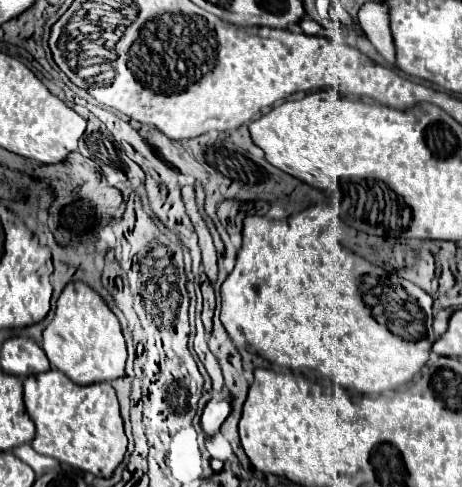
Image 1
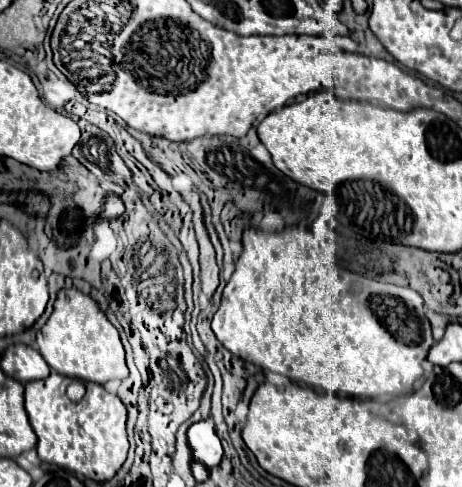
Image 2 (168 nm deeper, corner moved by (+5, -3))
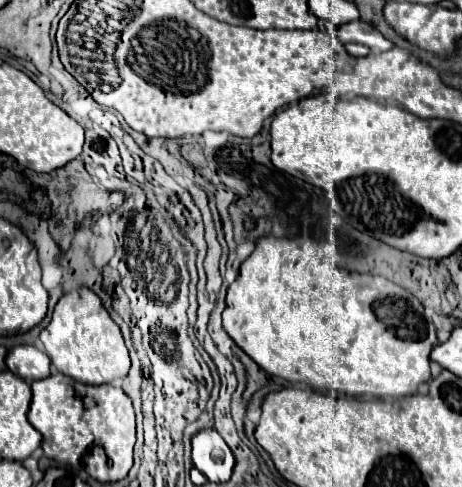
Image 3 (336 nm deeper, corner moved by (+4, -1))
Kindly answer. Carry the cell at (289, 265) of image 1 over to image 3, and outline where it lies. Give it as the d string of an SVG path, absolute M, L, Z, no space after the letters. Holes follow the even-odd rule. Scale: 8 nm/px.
M309 236L259 238L255 252L241 264L239 278L227 290L227 308L223 312L227 334L265 372L289 382L305 382L313 388L347 394L415 394L419 384L431 378L429 354L437 344L435 327L425 320L421 302L387 278L339 268L329 250L337 248L327 240Z

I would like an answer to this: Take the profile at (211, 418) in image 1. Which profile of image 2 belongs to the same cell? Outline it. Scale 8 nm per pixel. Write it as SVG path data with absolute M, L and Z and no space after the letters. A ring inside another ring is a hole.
M206 418L188 428L188 444L192 448L194 460L200 460L206 468L214 468L222 460L222 444L216 436L214 420Z

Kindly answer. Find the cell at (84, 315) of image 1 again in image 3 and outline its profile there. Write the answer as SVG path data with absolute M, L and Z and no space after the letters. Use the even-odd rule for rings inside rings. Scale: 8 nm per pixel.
M77 288L69 294L63 294L53 310L51 324L41 332L39 338L51 358L51 364L59 372L83 384L107 384L113 378L127 376L129 372L131 362L121 330L103 308L101 298L89 288Z

